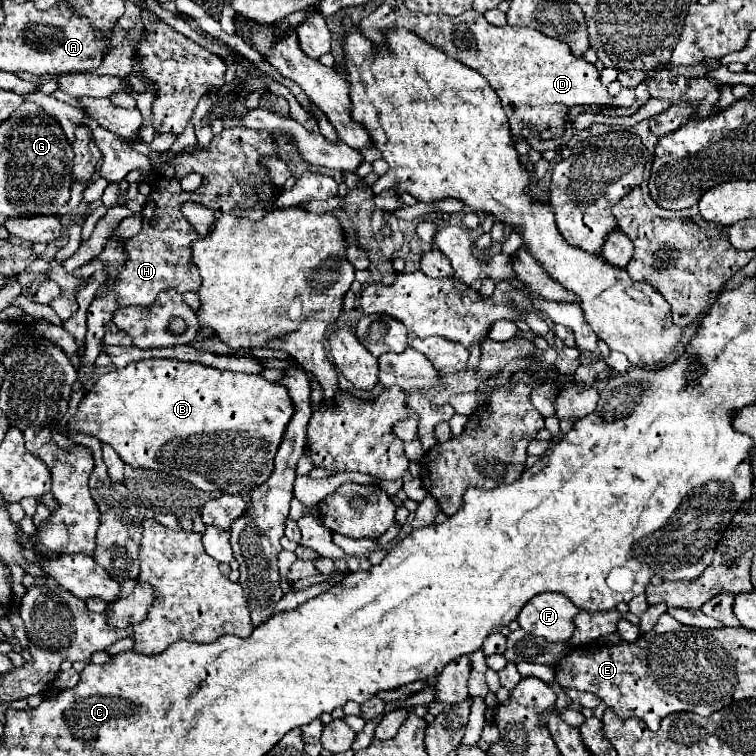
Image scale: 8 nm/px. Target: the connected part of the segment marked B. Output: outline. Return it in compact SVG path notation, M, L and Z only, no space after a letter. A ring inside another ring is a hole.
M148 359L134 361L124 369L102 375L78 409L80 423L70 425L68 431L74 433L80 425L80 431L98 437L102 443L110 443L120 459L128 463L124 473L126 487L134 491L148 509L154 513L172 513L182 519L194 519L200 515L206 501L220 497L222 493L244 495L268 481L278 445L282 443L282 433L292 415L294 403L288 389L280 383L266 381L262 375L220 371L176 359Z

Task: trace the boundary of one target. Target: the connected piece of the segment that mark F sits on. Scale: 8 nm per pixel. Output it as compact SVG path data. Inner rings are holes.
M542 593L522 607L522 613L518 613L516 621L524 631L546 641L560 643L572 637L572 619L578 615L578 611L580 609L560 593Z

